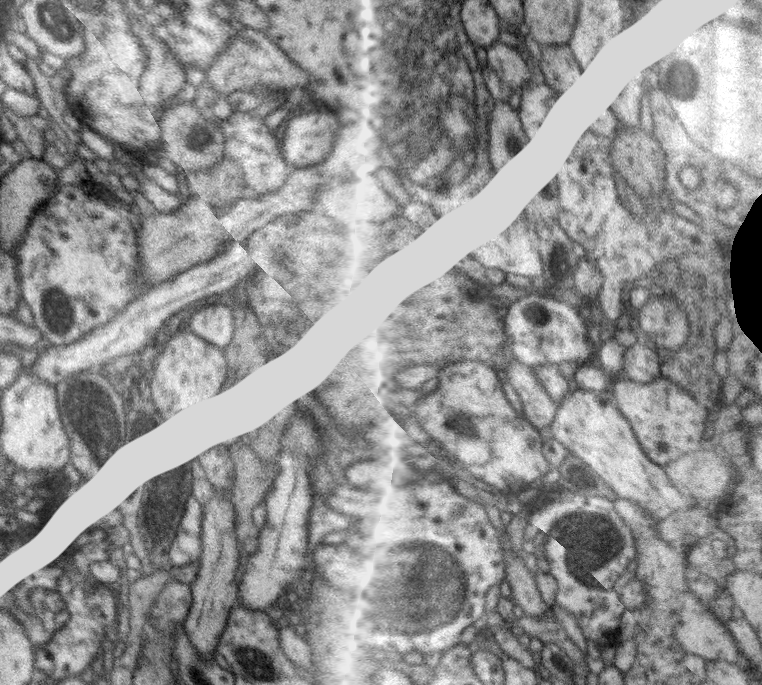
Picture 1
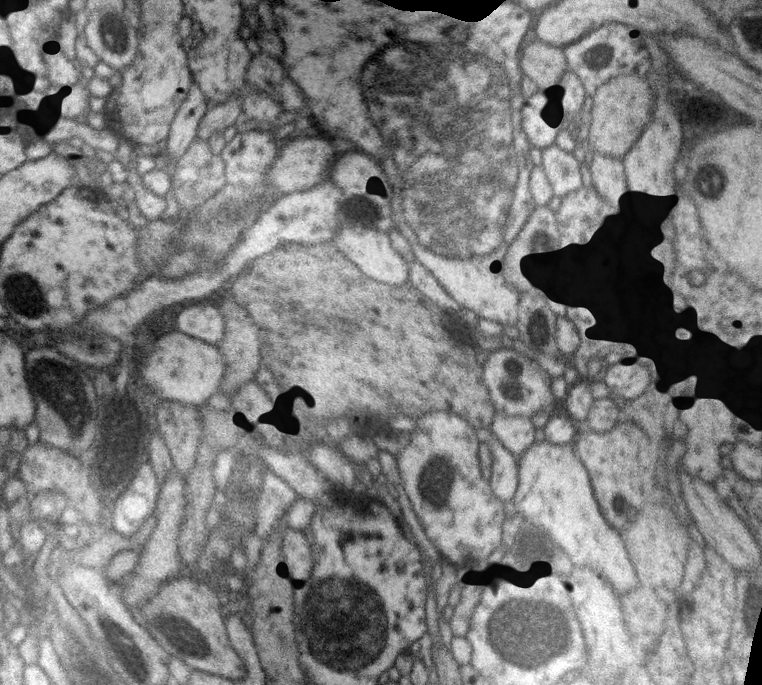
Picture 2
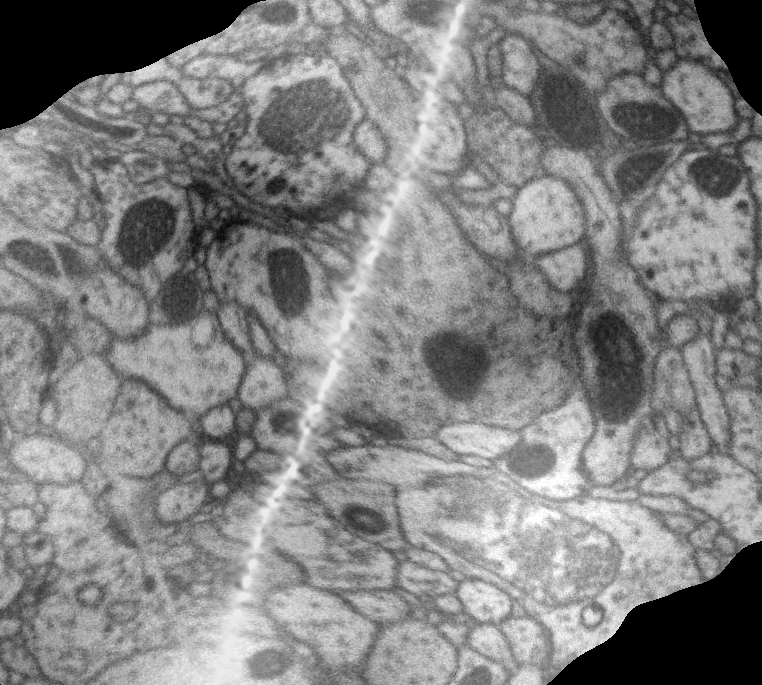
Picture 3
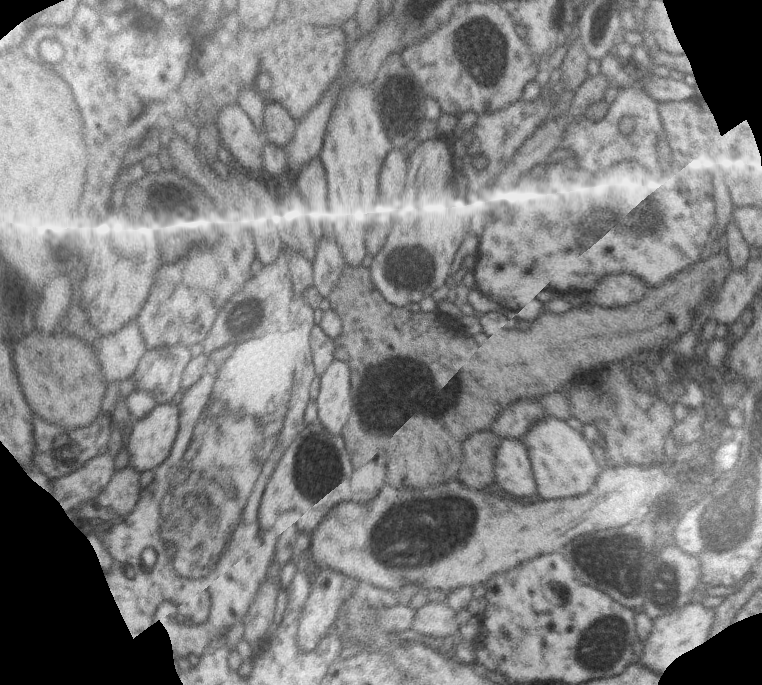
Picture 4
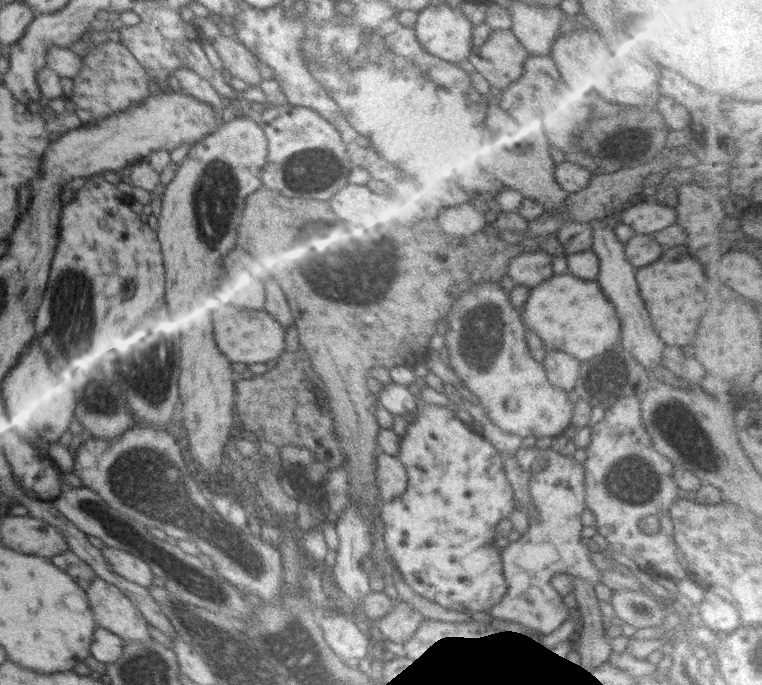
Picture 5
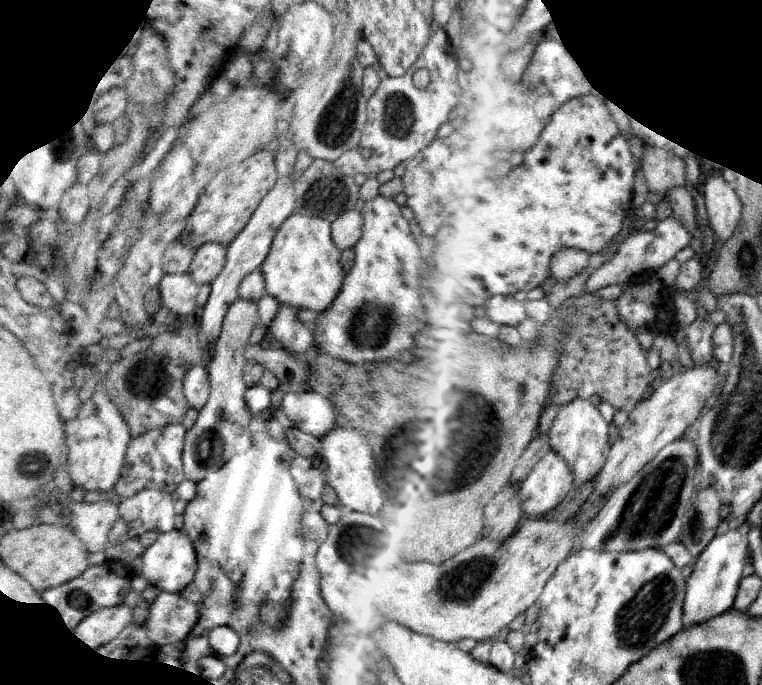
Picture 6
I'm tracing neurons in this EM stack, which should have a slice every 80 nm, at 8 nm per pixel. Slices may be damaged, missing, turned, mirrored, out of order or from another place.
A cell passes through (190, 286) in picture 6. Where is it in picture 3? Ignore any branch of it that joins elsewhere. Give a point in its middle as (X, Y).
(184, 500)

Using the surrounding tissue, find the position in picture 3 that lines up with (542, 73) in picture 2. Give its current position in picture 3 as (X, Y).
(515, 633)

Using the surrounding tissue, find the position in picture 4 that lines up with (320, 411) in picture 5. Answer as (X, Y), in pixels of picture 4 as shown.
(605, 371)

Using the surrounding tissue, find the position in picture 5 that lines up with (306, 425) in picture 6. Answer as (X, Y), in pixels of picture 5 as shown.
(454, 209)

